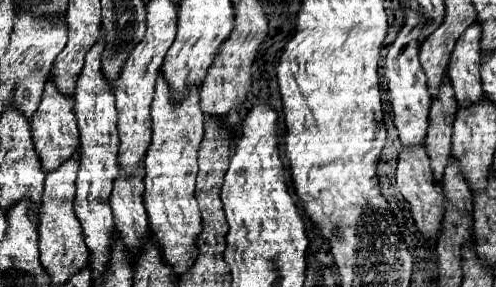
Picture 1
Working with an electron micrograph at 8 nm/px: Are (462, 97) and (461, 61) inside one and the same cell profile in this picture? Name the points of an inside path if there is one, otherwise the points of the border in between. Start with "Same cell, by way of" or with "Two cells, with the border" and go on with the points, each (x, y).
Same cell, by way of (458, 79)

